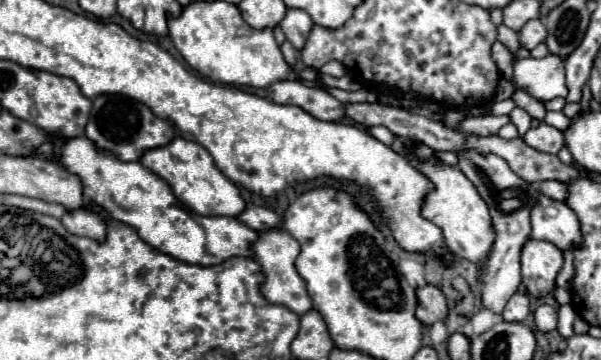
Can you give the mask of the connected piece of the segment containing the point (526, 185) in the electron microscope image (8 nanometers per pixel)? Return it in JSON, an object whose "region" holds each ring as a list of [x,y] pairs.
{"region":[[[467,150],[465,154],[463,152],[457,152],[459,154],[459,170],[475,184],[475,188],[479,190],[479,194],[485,198],[487,206],[489,206],[489,212],[491,212],[491,218],[493,218],[493,226],[497,230],[497,238],[493,242],[493,250],[491,250],[491,256],[489,256],[489,262],[485,264],[487,266],[487,272],[481,274],[481,284],[483,284],[483,290],[481,290],[481,298],[483,298],[483,306],[501,314],[501,310],[505,308],[507,300],[519,290],[519,284],[521,284],[521,264],[519,264],[519,256],[521,256],[521,248],[525,246],[525,242],[531,238],[531,222],[529,222],[529,214],[531,214],[531,208],[537,204],[537,198],[541,194],[539,190],[539,184],[531,184],[531,182],[525,182],[523,178],[519,178],[511,168],[509,164],[495,156],[495,154],[489,154],[489,156],[479,156],[475,150]]]}

